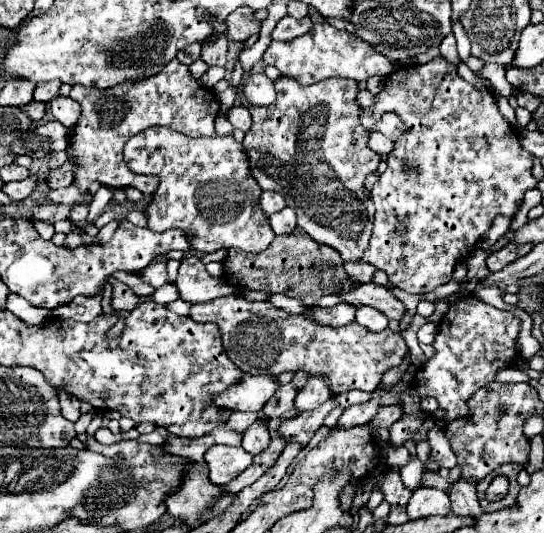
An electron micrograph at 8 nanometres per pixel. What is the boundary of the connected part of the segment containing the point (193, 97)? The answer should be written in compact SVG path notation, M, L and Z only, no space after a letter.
M173 59L169 65L165 65L165 69L161 71L161 75L151 77L149 81L141 81L141 85L117 85L117 89L89 89L85 85L75 85L71 87L71 95L73 101L77 101L81 105L81 117L77 121L77 125L73 127L71 135L69 135L69 145L73 149L71 155L71 163L75 165L73 169L73 185L79 191L87 191L89 185L93 181L105 185L105 187L113 187L113 189L125 189L125 187L135 187L139 189L143 195L153 195L153 191L157 189L157 177L145 177L145 175L137 175L133 173L125 163L123 163L123 147L125 143L155 125L167 125L187 137L213 137L215 135L215 117L219 115L219 103L217 97L209 91L203 89L197 79L191 77L189 69L185 65L181 65L177 59Z

